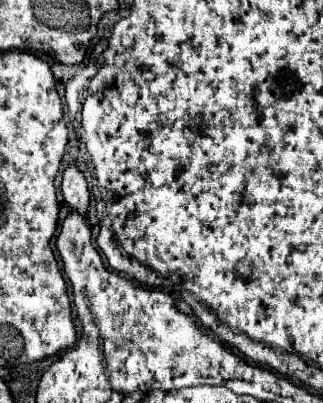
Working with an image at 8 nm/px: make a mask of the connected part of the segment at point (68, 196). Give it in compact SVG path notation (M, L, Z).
M70 164L64 174L62 174L62 196L64 202L72 208L76 208L78 212L86 212L88 208L88 188L86 188L86 176L74 166Z

